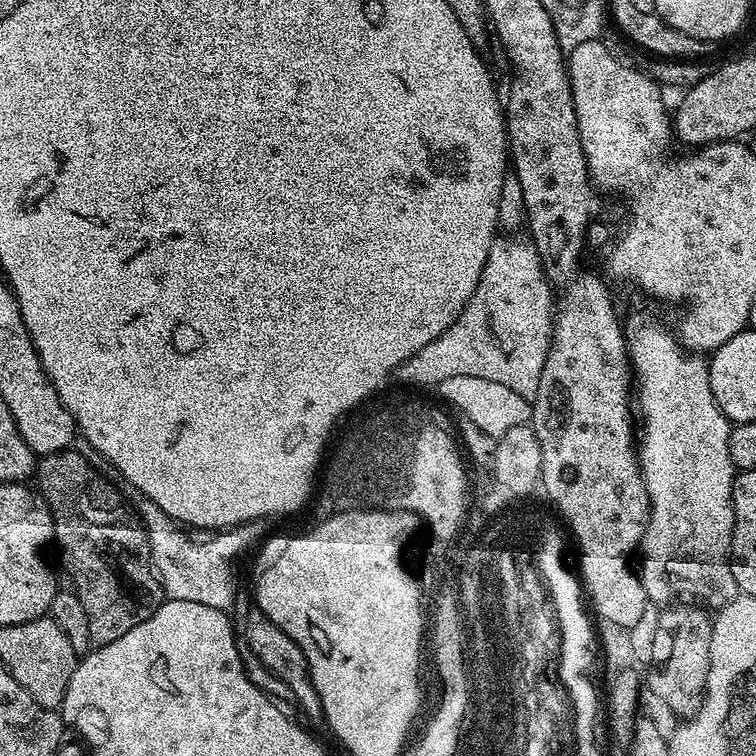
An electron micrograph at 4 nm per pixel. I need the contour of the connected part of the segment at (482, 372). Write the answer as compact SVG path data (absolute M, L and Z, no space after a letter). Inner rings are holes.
M497 239L486 258L482 278L458 319L438 338L434 338L418 354L414 354L405 364L396 369L395 379L409 380L412 384L432 384L439 386L446 378L469 376L486 378L486 382L498 382L526 401L533 401L538 394L538 382L542 366L552 345L554 327L554 292L540 263L540 255L527 239Z

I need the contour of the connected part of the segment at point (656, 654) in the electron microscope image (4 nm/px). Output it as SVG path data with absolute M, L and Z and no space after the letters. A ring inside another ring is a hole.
M680 603L661 611L665 612L661 614L660 621L656 624L656 633L652 636L652 660L656 663L656 669L649 676L647 673L646 688L674 715L691 718L703 706L704 690L708 686L708 673L712 665L713 617L695 603Z

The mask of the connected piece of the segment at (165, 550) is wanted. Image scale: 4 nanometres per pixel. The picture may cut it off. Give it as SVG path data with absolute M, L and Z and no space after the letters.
M147 498L138 504L138 515L148 529L148 541L152 547L152 563L158 573L162 592L167 599L182 602L198 602L221 610L232 610L236 604L236 584L228 580L228 571L232 568L232 559L247 544L252 544L264 532L264 520L251 520L248 524L221 531L213 540L199 544L187 536L185 529Z

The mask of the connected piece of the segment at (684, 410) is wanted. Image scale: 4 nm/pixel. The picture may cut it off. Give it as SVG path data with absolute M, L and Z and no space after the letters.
M632 312L628 320L626 316L623 330L634 377L634 400L638 405L639 419L640 416L644 419L644 437L641 440L639 437L638 455L640 472L644 475L644 485L648 491L650 515L639 547L642 553L638 560L640 585L653 605L664 606L684 597L709 609L719 610L738 595L730 563L732 531L736 521L732 484L738 475L728 449L733 425L716 405L710 390L707 363L699 355L687 351L673 329L671 332L658 317L648 312Z

